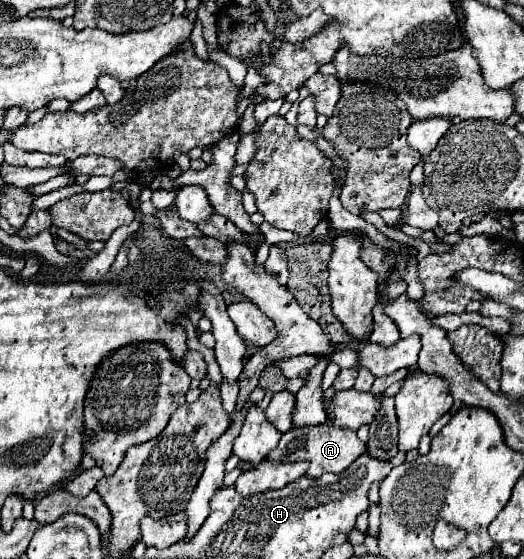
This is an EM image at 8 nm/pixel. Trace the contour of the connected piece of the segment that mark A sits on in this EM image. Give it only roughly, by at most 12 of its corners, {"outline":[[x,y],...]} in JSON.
{"outline":[[292,427],[266,461],[342,473],[364,451],[352,429]]}

